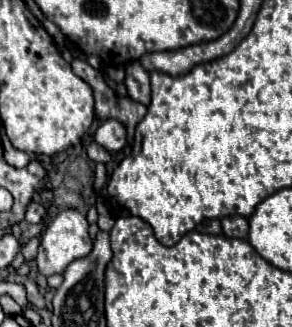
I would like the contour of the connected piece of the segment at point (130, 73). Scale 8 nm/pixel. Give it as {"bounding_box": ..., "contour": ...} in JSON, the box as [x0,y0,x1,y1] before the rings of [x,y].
{"bounding_box":[126,61,150,107],"contour":[[[138,61],[126,67],[126,89],[132,101],[138,101],[146,107],[150,105],[150,77]]]}

